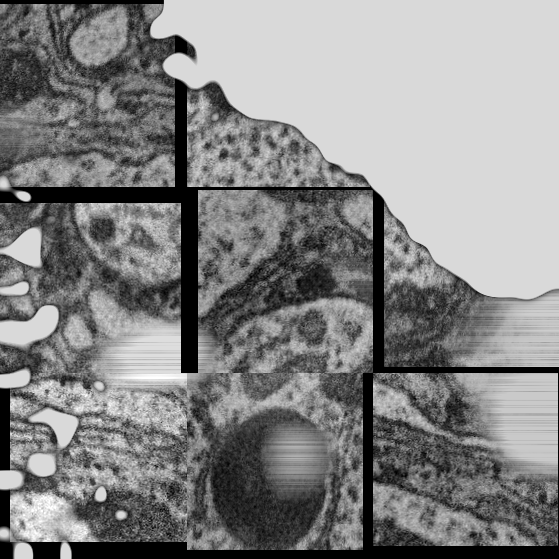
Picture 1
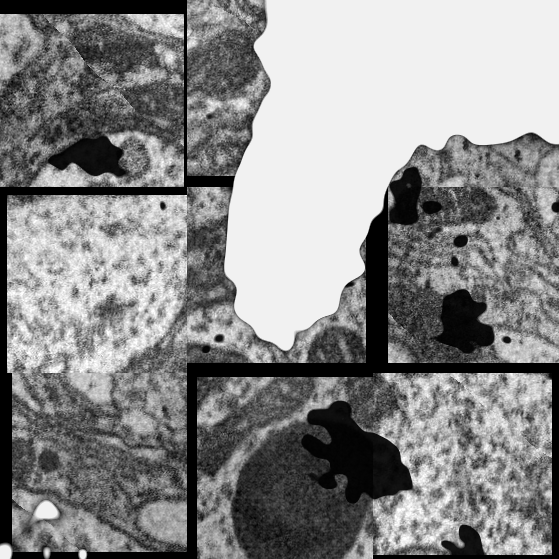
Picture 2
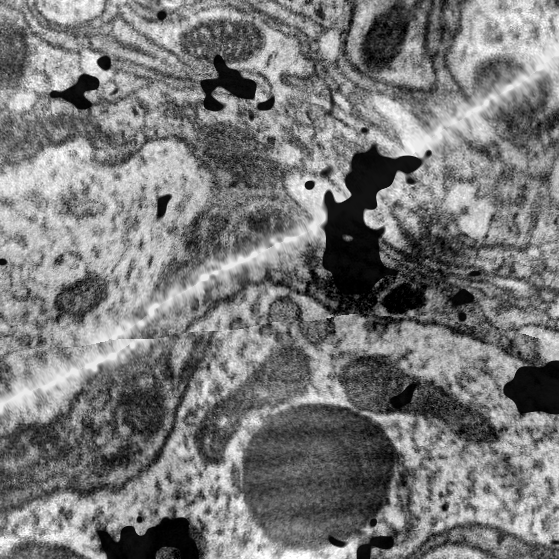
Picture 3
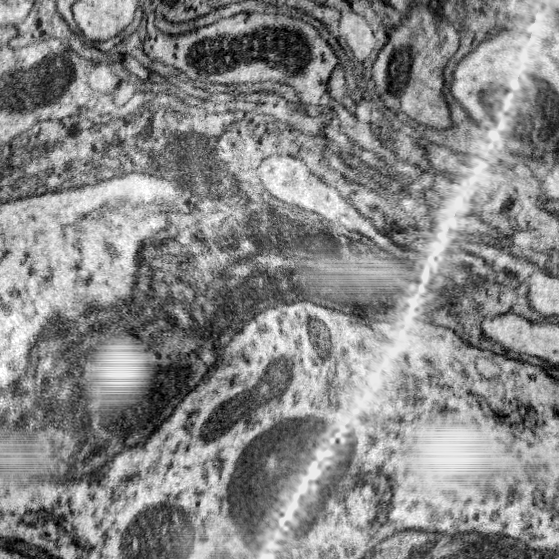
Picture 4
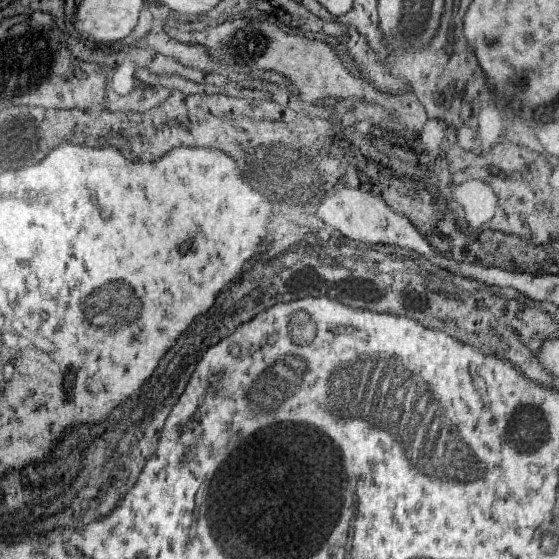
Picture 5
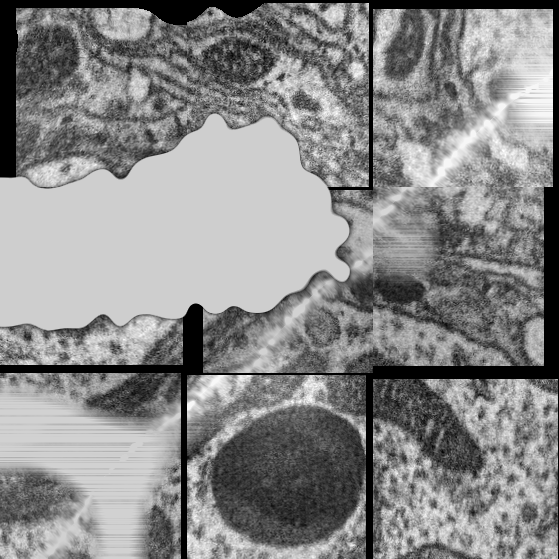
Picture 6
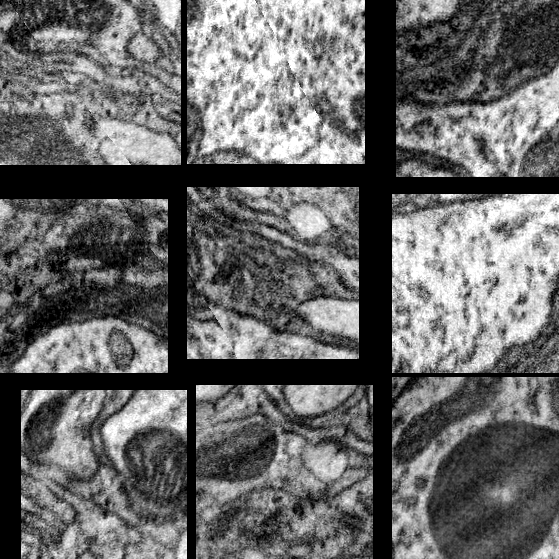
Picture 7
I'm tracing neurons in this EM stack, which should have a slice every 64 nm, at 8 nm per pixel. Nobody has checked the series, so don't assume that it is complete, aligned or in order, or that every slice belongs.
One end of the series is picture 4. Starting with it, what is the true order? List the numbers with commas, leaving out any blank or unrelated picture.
4, 7, 2, 3, 6, 5, 1

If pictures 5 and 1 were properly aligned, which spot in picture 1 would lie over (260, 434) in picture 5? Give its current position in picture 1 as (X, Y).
(255, 415)

